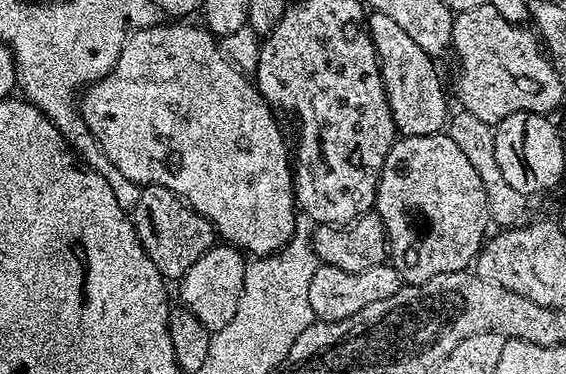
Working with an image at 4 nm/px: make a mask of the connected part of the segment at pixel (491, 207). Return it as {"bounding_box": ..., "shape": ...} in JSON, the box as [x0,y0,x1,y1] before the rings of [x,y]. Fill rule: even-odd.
{"bounding_box":[445,109,528,229],"shape":[[[459,109],[448,118],[445,134],[451,138],[453,145],[465,153],[465,157],[472,163],[473,169],[477,169],[477,177],[481,177],[481,185],[485,185],[485,201],[487,202],[487,218],[496,228],[506,229],[518,227],[524,222],[523,214],[527,211],[528,196],[517,193],[505,176],[501,174],[501,168],[497,166],[497,149],[495,148],[495,132],[492,124],[473,117],[473,113]]]}

